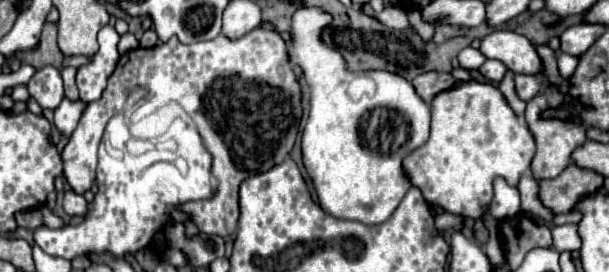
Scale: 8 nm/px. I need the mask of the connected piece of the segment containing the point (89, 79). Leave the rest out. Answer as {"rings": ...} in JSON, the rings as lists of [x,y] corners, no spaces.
{"rings":[[[105,25],[99,31],[97,39],[99,39],[99,51],[93,55],[93,61],[89,65],[79,67],[77,71],[77,87],[83,103],[91,103],[101,97],[101,91],[105,89],[107,79],[119,61],[117,53],[119,35],[113,29],[113,25]]]}

